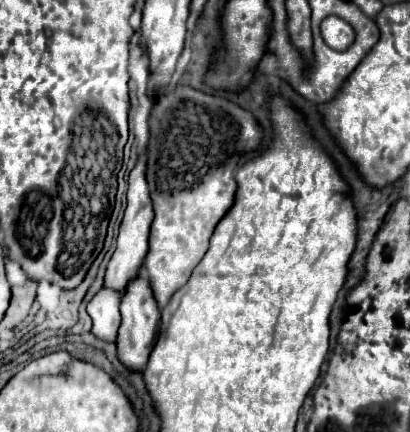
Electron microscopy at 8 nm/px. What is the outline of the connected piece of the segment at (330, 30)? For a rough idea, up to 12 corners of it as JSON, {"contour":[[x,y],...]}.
{"contour":[[336,16],[324,18],[324,42],[346,50],[354,38],[352,26]]}

